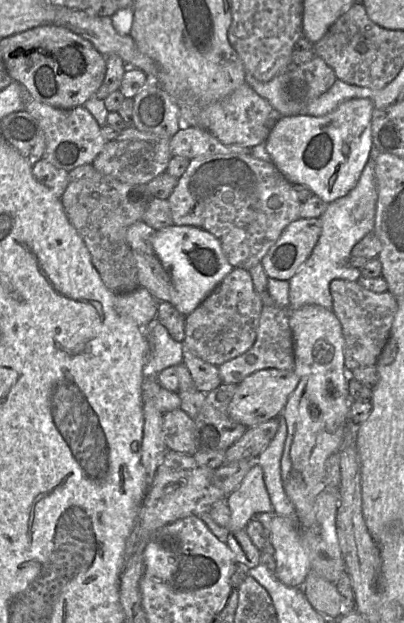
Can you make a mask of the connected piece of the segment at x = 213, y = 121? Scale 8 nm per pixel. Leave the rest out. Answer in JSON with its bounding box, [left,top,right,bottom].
[201,83,280,148]

